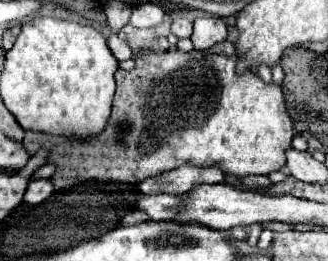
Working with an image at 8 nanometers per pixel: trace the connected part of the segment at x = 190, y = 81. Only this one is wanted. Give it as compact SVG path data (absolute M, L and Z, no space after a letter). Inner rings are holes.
M229 41L217 43L205 51L191 53L183 53L179 49L171 49L165 53L141 49L135 57L135 69L117 71L113 113L105 131L99 137L91 139L89 143L75 143L67 141L65 137L27 131L23 147L27 149L29 157L33 157L39 149L49 149L47 163L55 165L55 173L51 175L55 191L65 191L73 183L85 181L141 183L147 177L177 169L185 163L197 167L221 165L223 173L235 179L243 179L247 175L269 175L273 171L279 171L285 167L285 149L289 149L295 135L293 121L289 119L285 109L283 91L275 83L265 85L251 71L235 75L235 59L235 45Z

